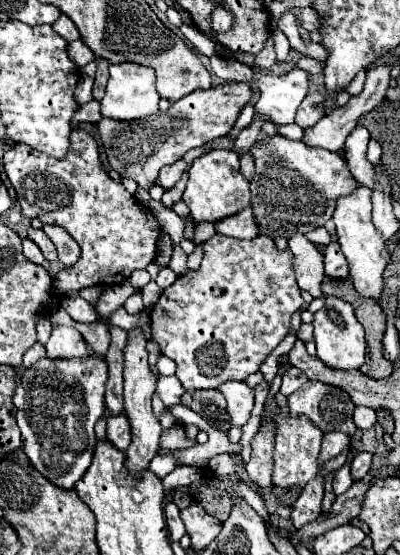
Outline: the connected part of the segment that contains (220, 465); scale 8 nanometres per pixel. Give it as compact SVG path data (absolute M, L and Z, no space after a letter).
M218 454L214 456L209 462L208 467L218 476L225 476L227 474L239 474L243 482L251 487L253 491L258 493L263 499L264 494L251 484L249 476L244 466L237 466L228 454Z

